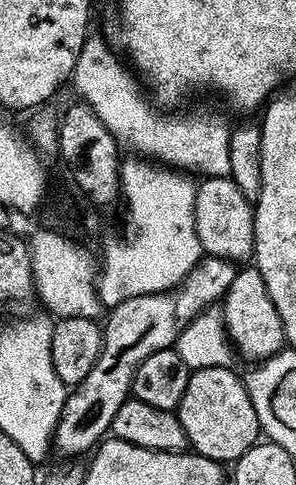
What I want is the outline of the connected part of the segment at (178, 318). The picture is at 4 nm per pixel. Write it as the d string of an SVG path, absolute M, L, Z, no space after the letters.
M206 255L187 273L185 279L176 288L167 292L147 294L146 296L132 296L124 300L122 304L115 305L108 313L109 317L103 320L101 349L99 350L99 358L95 358L95 366L91 366L90 372L87 373L87 378L83 378L83 382L79 382L66 395L65 405L61 411L57 429L53 431L53 442L56 451L61 451L65 456L73 456L69 458L77 458L80 452L92 453L97 445L106 439L109 427L119 410L119 406L123 406L123 402L130 399L135 370L139 370L139 366L147 358L151 358L151 354L155 354L164 348L174 347L183 329L200 312L212 309L216 305L213 304L216 300L217 303L224 301L231 282L235 282L237 271L239 271L239 268L234 261Z

